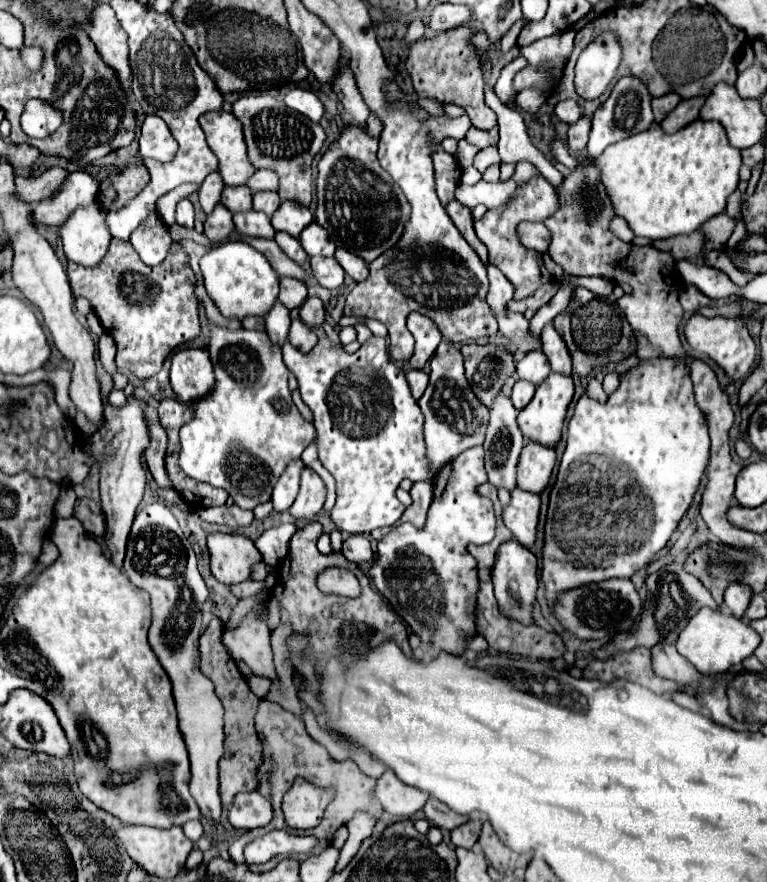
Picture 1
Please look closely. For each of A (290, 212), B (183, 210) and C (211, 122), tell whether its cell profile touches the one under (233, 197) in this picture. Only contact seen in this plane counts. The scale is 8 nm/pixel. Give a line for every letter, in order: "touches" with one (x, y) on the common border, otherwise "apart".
A: apart
B: apart
C: touches (235, 185)

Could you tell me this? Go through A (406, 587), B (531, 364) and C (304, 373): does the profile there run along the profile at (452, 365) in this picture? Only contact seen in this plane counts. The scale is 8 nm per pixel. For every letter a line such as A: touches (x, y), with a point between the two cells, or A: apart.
A: touches (454, 459)
B: apart
C: touches (423, 439)

